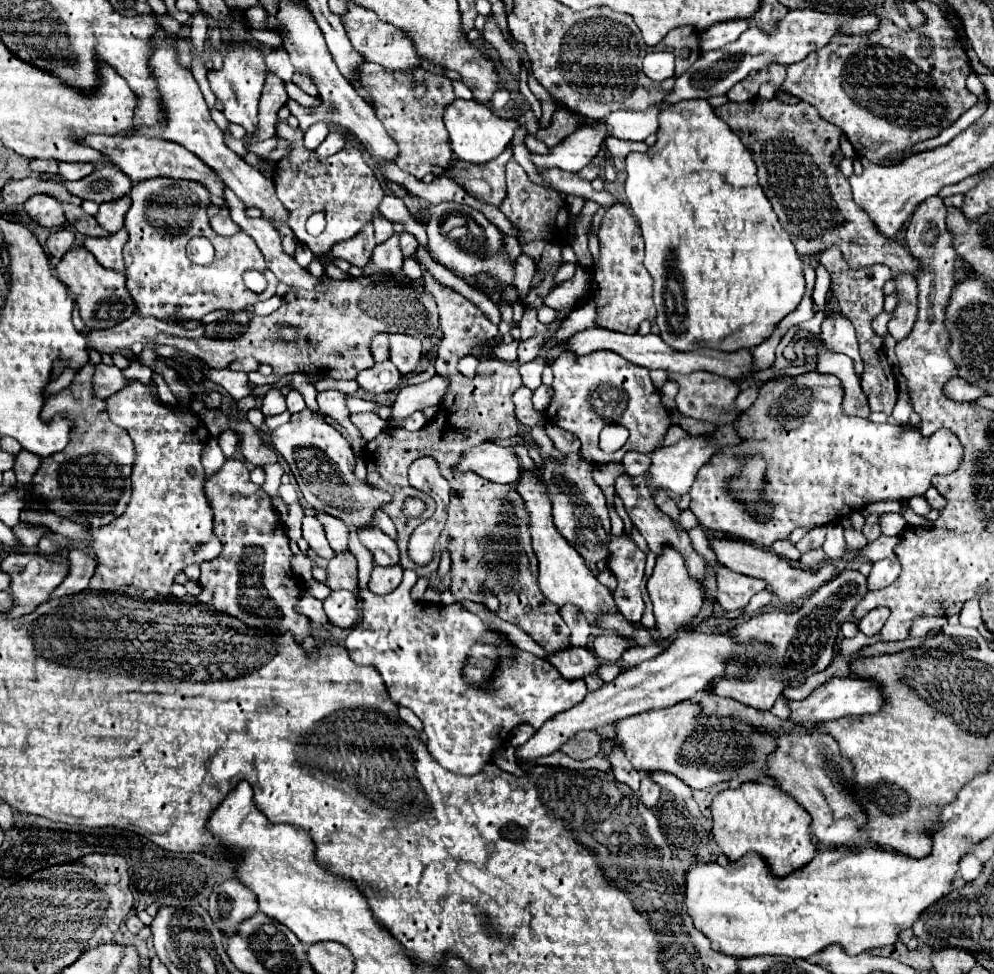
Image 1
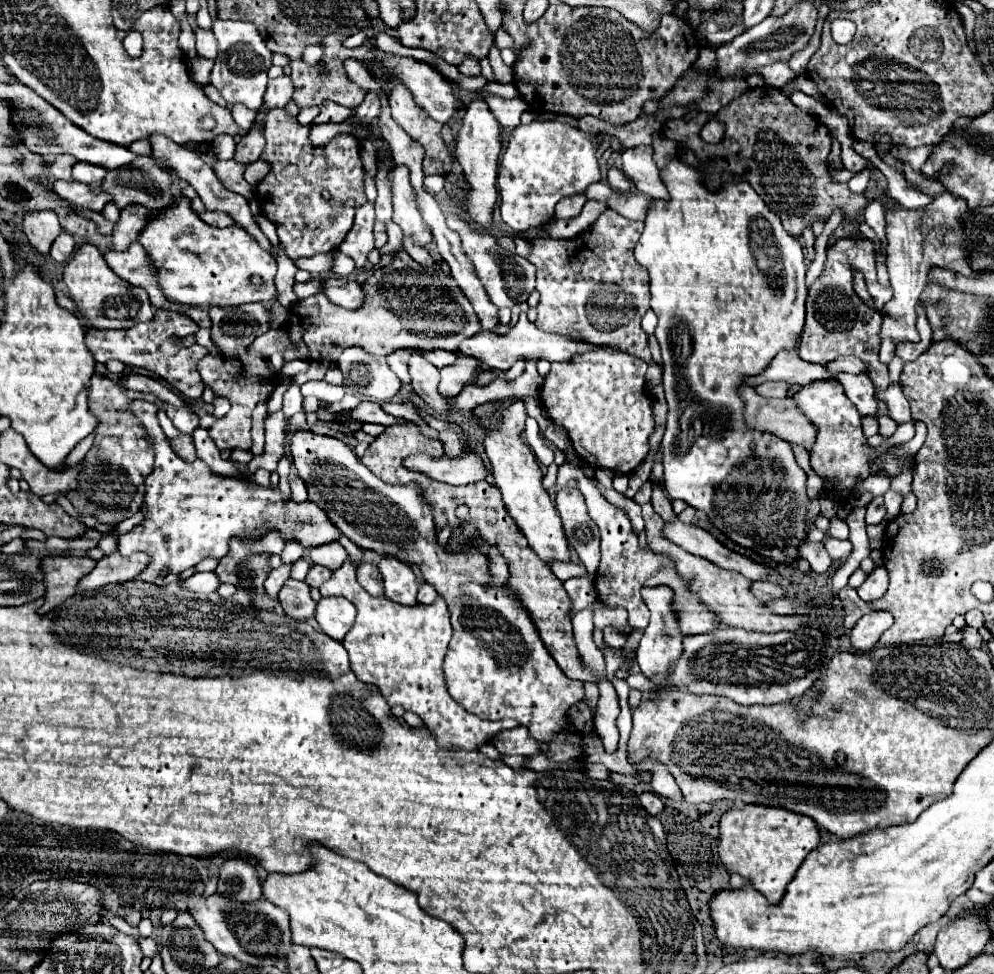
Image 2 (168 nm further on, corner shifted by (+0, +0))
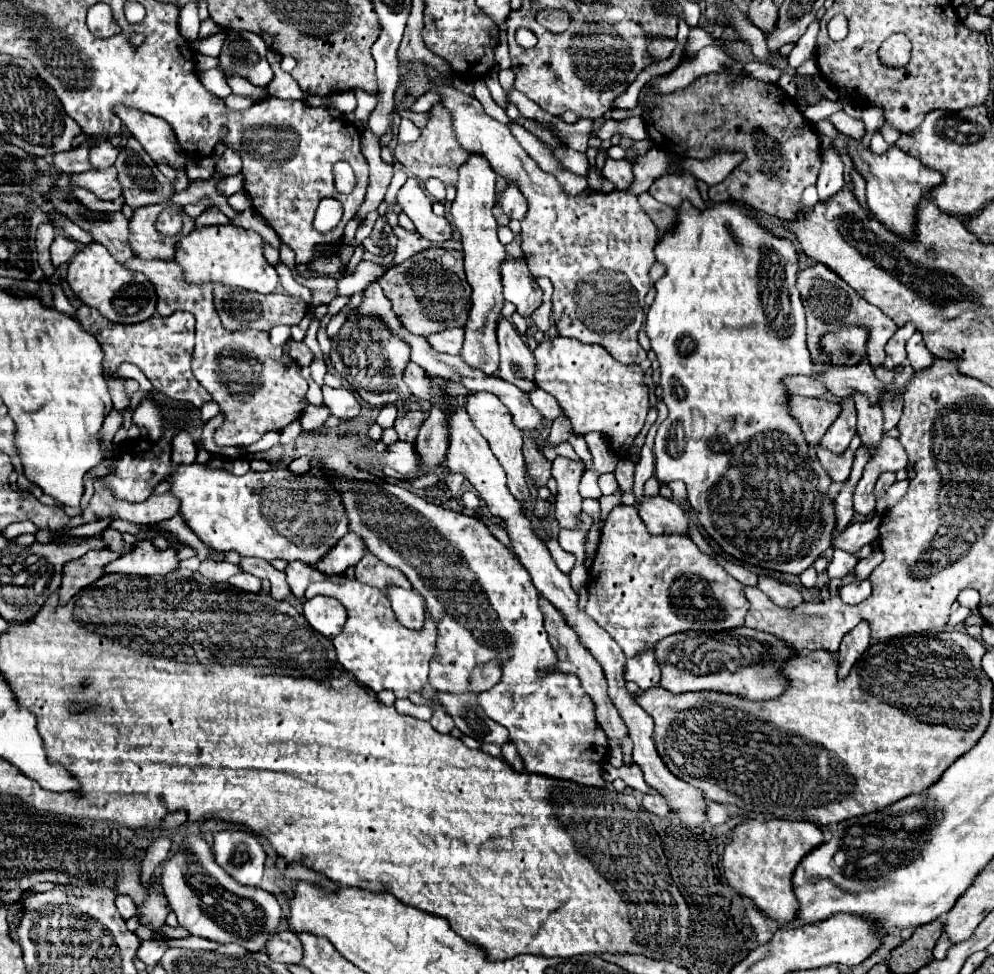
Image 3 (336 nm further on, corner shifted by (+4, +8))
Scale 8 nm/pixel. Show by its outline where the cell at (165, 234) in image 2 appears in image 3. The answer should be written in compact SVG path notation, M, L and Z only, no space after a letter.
M232 224L196 228L192 234L184 236L178 244L176 262L186 270L186 278L190 282L212 280L260 294L270 294L278 286L276 270L266 262L262 254L262 236L254 230L244 230Z

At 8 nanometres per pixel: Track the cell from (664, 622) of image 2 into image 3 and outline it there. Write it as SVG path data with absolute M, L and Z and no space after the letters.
M646 650L644 654L638 654L636 658L626 662L626 682L634 682L640 690L648 690L652 686L658 686L660 682L660 668L654 660L654 650Z

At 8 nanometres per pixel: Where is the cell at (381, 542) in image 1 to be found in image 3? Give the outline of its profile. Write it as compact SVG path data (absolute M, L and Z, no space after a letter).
M390 586L388 598L392 602L392 610L398 616L398 622L408 630L422 630L426 606L424 598L412 590L404 590L400 586Z

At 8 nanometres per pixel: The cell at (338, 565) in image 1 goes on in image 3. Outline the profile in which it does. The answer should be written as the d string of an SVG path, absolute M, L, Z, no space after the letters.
M288 562L284 572L286 572L290 592L298 600L302 600L302 596L304 596L304 592L306 592L310 582L318 582L318 580L324 578L316 568L308 566L308 564L302 564L302 562Z

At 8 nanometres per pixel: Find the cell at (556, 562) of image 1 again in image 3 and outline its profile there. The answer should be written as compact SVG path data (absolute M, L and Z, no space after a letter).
M476 392L468 396L468 404L466 404L466 412L470 416L470 420L474 422L474 426L480 430L480 434L488 440L492 454L498 458L498 462L502 464L504 472L506 472L506 482L510 492L514 494L514 498L518 498L518 502L528 502L530 492L528 492L528 484L526 484L526 468L524 468L524 456L522 456L522 430L518 430L512 424L512 414L508 412L508 408L490 392Z

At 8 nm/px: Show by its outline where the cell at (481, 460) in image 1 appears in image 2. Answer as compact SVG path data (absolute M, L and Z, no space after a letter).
M466 448L466 454L462 454L462 458L432 458L428 454L412 454L404 464L410 470L426 472L432 480L446 482L450 486L466 486L490 476L482 456L470 448Z

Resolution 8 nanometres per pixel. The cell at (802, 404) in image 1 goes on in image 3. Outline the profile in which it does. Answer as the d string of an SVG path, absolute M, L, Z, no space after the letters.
M842 400L842 412L838 416L838 420L830 426L830 430L826 432L826 436L822 438L822 448L828 448L836 454L842 454L850 440L856 434L856 408L854 408L854 400Z

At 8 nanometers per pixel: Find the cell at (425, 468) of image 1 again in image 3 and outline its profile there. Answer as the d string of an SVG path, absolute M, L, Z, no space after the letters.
M394 484L392 490L380 490L378 494L346 490L342 492L342 502L350 518L350 530L364 538L368 552L402 570L414 590L426 600L426 608L438 626L436 654L430 660L428 674L430 684L442 692L462 694L476 664L494 658L502 660L502 680L492 690L478 694L478 702L494 722L508 730L510 742L516 744L526 772L562 778L592 788L598 788L598 784L608 786L608 782L602 778L608 740L596 722L590 696L582 690L580 680L574 674L562 674L556 670L544 674L548 664L556 664L558 654L544 628L544 614L538 606L538 590L534 590L530 574L522 570L522 564L518 558L514 558L514 552L498 542L482 520L440 508L426 498L420 498Z

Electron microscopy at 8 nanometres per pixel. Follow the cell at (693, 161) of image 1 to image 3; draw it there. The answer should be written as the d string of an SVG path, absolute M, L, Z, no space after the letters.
M684 202L678 208L678 226L672 234L664 234L662 242L654 248L656 260L666 266L664 278L656 282L656 298L650 306L646 318L646 336L650 338L652 350L660 362L660 384L662 384L662 400L668 406L668 418L658 426L656 442L654 442L654 456L656 456L656 478L658 480L682 480L688 490L688 502L696 510L698 522L704 526L708 536L732 558L758 566L768 568L784 574L802 574L806 568L814 564L816 558L824 556L830 550L832 534L836 528L836 512L834 500L828 496L830 492L830 476L822 468L822 464L810 458L810 446L804 440L804 434L798 426L798 420L790 416L788 400L792 394L784 386L784 378L788 376L814 376L814 364L810 350L806 346L806 318L800 294L796 290L796 276L798 276L798 258L794 244L790 240L776 238L768 234L748 210L736 204L716 204L702 210L696 210L690 202Z

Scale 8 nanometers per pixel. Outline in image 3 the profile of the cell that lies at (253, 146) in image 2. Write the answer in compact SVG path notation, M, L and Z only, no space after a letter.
M226 148L222 158L216 162L216 172L222 178L228 178L228 176L236 176L240 172L240 166L242 166L240 156L232 148Z

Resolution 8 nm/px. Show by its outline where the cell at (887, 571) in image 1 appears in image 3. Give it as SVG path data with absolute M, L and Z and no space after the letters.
M856 580L856 582L844 584L838 594L844 604L860 604L862 600L866 600L870 596L870 592L872 592L870 580Z

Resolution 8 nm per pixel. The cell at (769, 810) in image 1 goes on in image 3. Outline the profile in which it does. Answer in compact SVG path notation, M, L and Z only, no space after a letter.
M744 820L732 830L730 840L724 848L724 874L736 894L750 898L752 904L778 924L790 924L796 920L798 900L792 890L792 876L800 860L812 850L824 844L822 832L810 822L788 822L788 820Z

